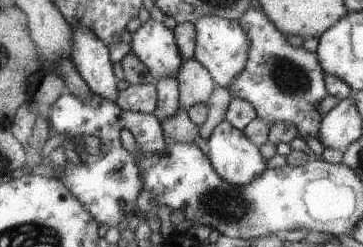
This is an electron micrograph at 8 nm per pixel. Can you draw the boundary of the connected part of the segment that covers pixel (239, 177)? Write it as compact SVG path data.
M221 120L207 139L207 157L219 177L231 185L251 183L265 171L257 146L247 139L245 132Z

